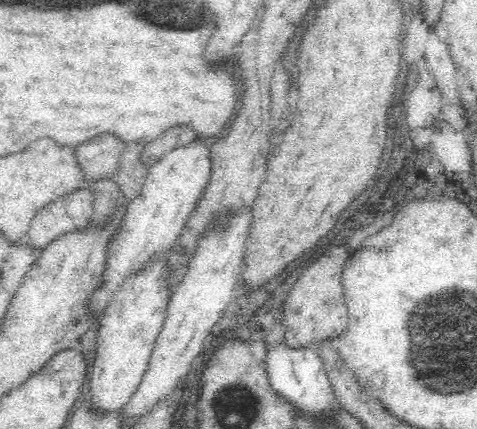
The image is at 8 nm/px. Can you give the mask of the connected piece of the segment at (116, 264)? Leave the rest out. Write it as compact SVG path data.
M196 139L188 145L180 145L170 153L162 155L154 167L150 167L149 174L138 195L129 207L129 214L125 219L125 226L113 242L109 243L109 270L106 270L106 287L97 293L98 315L102 312L110 293L114 291L150 251L170 247L182 233L186 222L193 211L197 209L206 188L209 186L213 174L210 145L204 139Z

